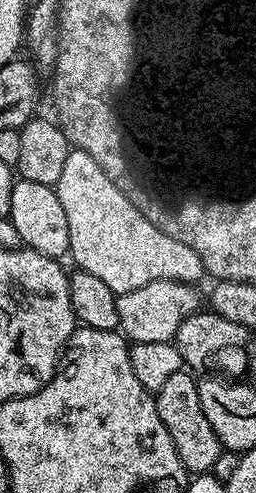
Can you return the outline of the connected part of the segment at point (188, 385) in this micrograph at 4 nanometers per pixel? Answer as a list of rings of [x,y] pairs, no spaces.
[[[187,369],[174,373],[163,383],[162,389],[158,389],[154,394],[158,417],[162,417],[162,425],[166,425],[166,433],[170,433],[170,441],[174,441],[178,461],[182,461],[184,470],[193,476],[211,472],[222,448],[210,421],[206,421],[206,413],[202,413],[202,401],[198,398],[197,376]]]

